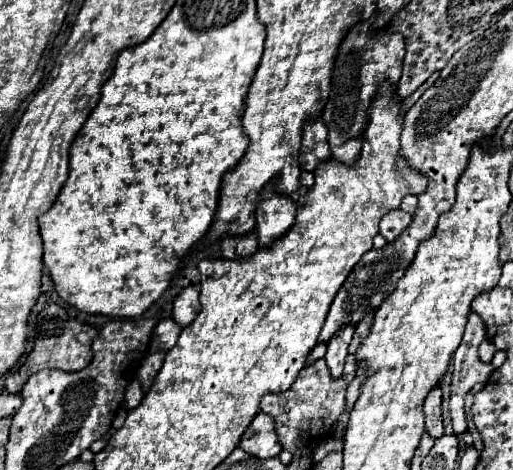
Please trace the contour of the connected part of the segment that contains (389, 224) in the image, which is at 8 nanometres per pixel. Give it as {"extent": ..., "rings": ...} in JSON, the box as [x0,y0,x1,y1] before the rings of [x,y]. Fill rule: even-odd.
{"extent":[379,209,411,241],"rings":[[[393,209],[393,211],[389,211],[385,217],[381,217],[379,233],[381,233],[387,241],[395,241],[409,225],[411,225],[411,215],[405,213],[405,211],[401,211],[401,209]]]}

